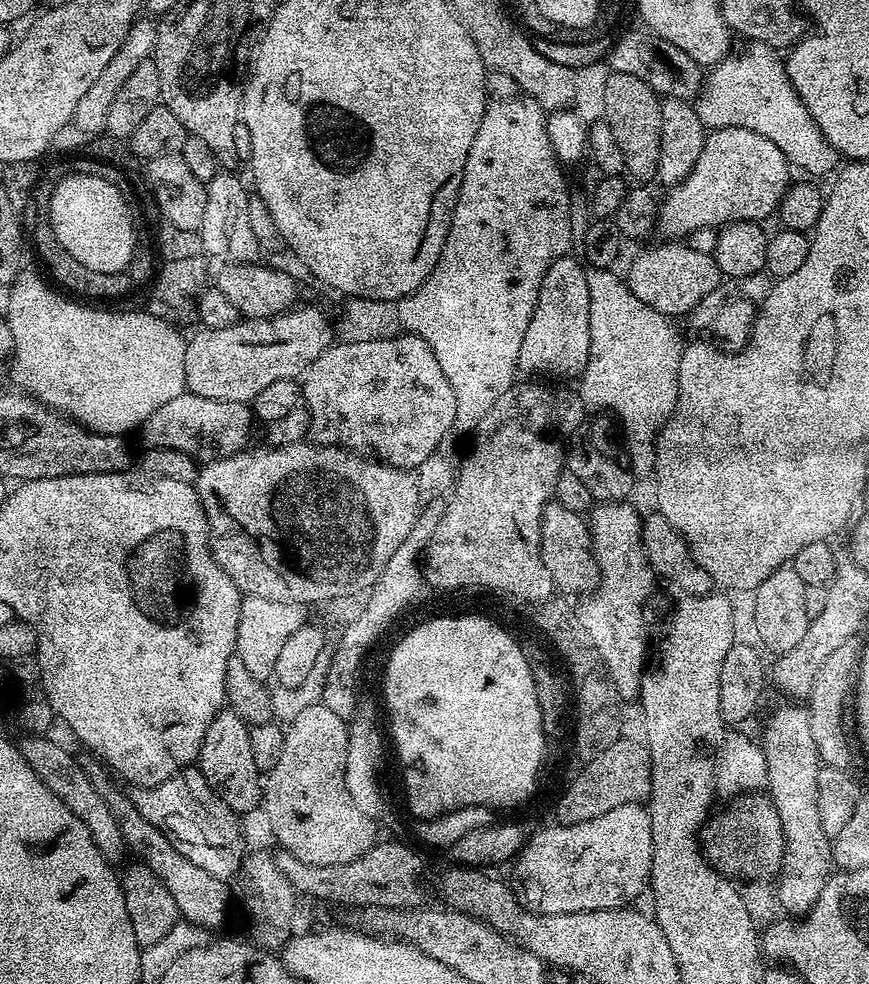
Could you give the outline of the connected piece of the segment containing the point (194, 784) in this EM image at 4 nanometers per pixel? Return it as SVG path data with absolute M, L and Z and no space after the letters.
M189 766L166 782L133 791L131 797L142 818L158 826L182 858L194 862L194 866L202 866L206 874L221 878L232 878L235 872L237 875L241 871L246 855L244 836L240 833L241 817L218 798L199 767Z

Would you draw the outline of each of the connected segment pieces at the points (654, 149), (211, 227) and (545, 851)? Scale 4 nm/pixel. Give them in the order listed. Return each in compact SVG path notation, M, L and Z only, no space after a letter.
M612 72L608 76L602 90L602 118L613 131L622 152L625 171L636 178L651 179L661 153L661 99L643 77L621 72Z
M220 170L214 178L206 181L204 189L206 190L206 211L202 214L202 222L198 229L200 244L205 248L213 261L220 260L224 264L255 264L261 259L262 249L258 246L258 238L250 230L250 214L248 213L249 189L244 189L244 184L238 177L232 173L232 170Z
M627 803L588 822L548 824L527 839L520 850L510 879L516 901L527 912L541 916L560 913L593 912L596 909L621 908L647 887L652 870L653 834L647 809L641 804Z

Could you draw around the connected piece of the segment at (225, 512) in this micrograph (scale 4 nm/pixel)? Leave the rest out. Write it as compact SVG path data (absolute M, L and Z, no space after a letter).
M319 442L308 443L287 444L281 448L263 446L264 448L254 449L253 447L251 450L236 452L232 456L209 459L212 461L205 468L203 465L197 471L194 487L208 519L208 539L212 545L212 555L216 557L228 577L236 583L244 596L270 598L274 602L294 602L307 606L322 599L335 600L340 595L350 594L358 587L370 588L374 580L382 574L386 562L393 557L398 546L410 534L416 516L420 513L422 493L411 471L396 468L393 464L386 464L379 458L369 458L359 451L349 450L343 446Z

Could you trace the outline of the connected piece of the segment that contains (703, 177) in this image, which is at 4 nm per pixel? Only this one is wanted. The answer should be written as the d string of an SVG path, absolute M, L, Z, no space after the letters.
M718 128L709 131L704 137L702 154L698 154L698 162L690 170L690 174L681 184L675 185L672 192L658 208L658 232L664 238L686 238L694 230L702 226L719 229L733 220L767 221L767 216L777 211L784 191L790 183L790 165L788 159L770 142L770 138L762 138L762 134L754 134L745 128Z

